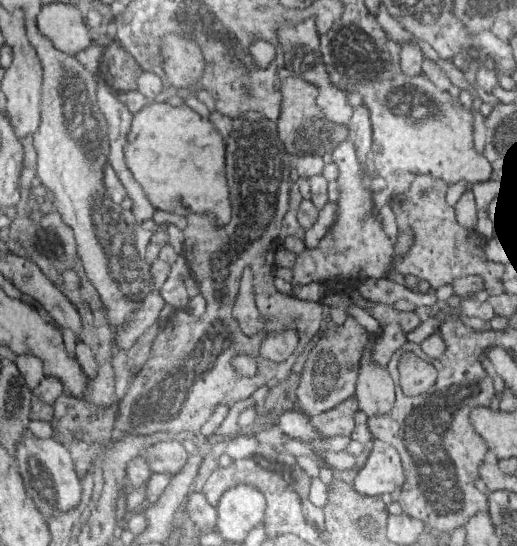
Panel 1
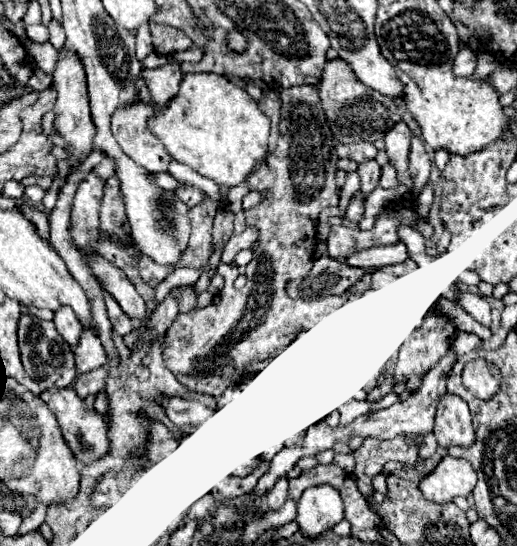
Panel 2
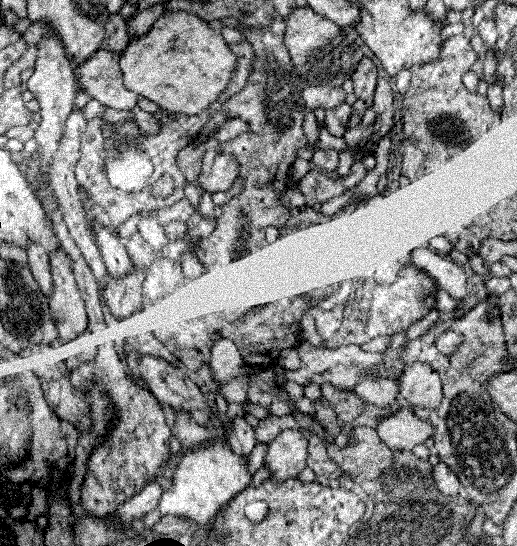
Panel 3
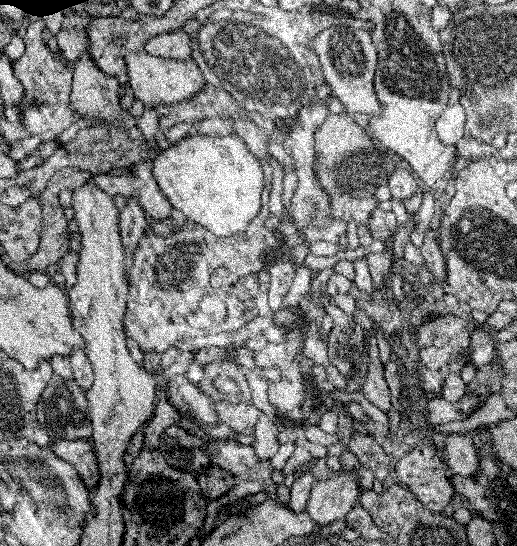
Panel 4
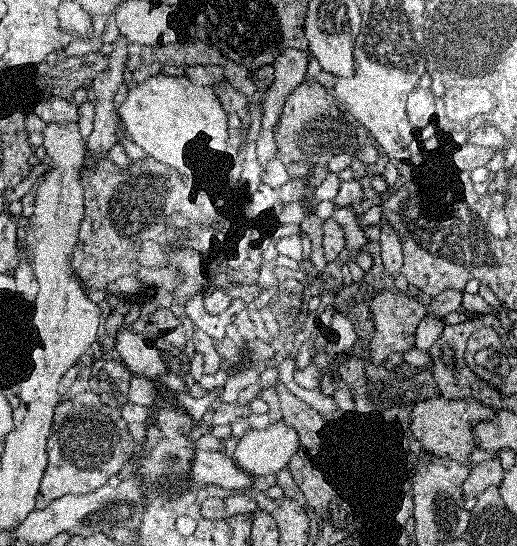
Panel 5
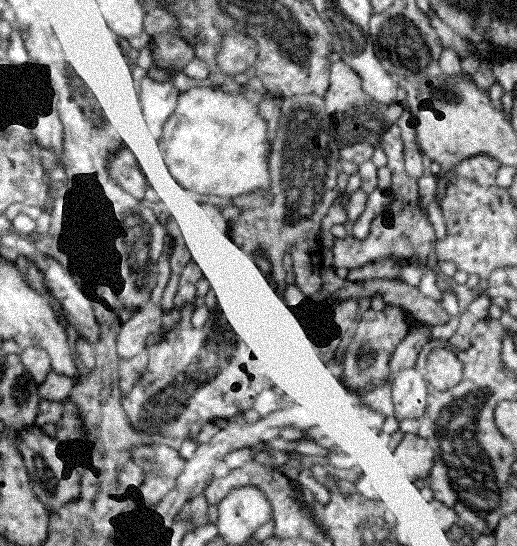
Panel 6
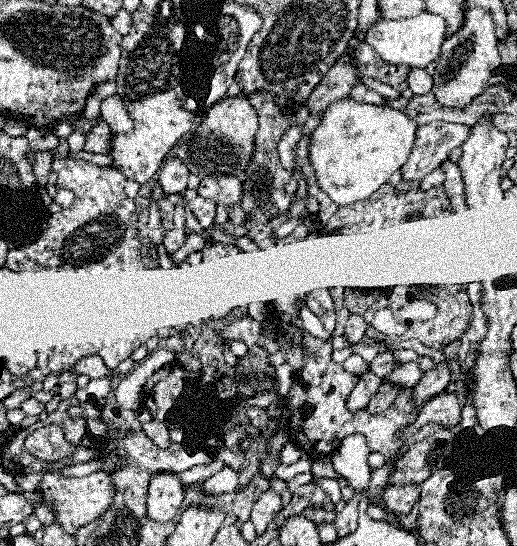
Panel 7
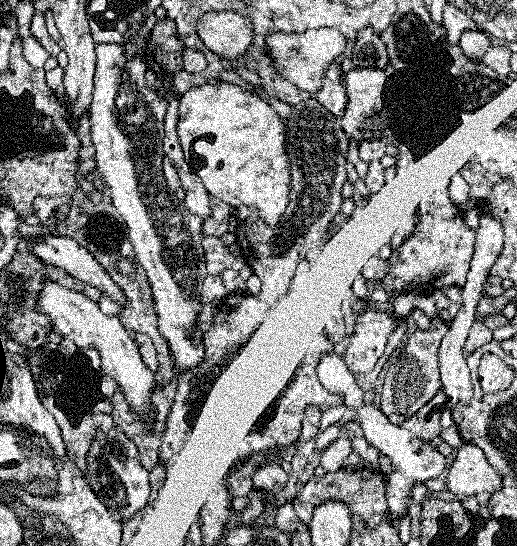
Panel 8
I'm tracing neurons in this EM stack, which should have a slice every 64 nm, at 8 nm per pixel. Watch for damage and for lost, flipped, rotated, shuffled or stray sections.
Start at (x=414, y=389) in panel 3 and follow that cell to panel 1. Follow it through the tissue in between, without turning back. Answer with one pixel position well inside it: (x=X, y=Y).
(x=376, y=392)

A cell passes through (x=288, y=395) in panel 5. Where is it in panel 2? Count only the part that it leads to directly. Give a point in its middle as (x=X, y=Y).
(x=373, y=455)

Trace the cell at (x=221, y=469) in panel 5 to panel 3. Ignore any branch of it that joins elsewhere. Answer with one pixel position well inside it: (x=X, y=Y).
(x=207, y=481)

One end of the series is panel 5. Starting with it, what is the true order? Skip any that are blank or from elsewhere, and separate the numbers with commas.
5, 4, 7, 3, 2, 6, 1, 8

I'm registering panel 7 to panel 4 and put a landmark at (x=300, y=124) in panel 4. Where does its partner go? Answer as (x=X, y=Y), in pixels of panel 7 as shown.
(x=271, y=100)

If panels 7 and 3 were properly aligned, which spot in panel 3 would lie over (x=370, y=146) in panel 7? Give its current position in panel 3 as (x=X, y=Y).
(x=162, y=60)

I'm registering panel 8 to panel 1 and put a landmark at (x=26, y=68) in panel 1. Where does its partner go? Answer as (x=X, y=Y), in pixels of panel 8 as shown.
(x=81, y=61)

